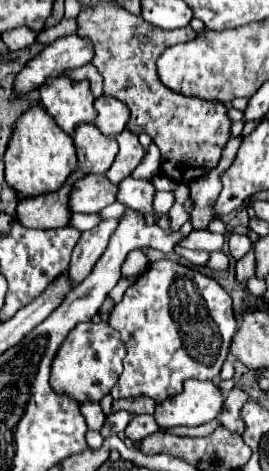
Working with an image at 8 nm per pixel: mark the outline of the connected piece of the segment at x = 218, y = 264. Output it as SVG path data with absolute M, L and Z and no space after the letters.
M222 251L210 252L210 258L207 262L207 266L213 270L226 270L229 267L229 257Z

